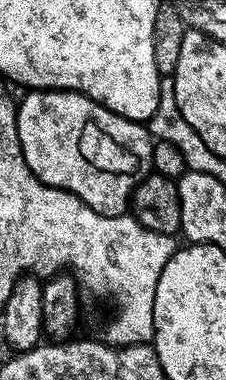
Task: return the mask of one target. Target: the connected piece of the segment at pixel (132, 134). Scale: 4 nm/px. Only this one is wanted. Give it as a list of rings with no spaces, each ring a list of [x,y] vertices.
[[[28,90],[25,95],[24,99],[19,99],[16,107],[16,127],[18,128],[18,140],[22,148],[22,156],[30,168],[30,172],[34,172],[34,176],[38,176],[38,180],[42,180],[46,185],[68,190],[74,196],[78,196],[86,205],[94,208],[94,212],[98,212],[102,216],[118,216],[125,213],[129,209],[134,188],[153,169],[152,144],[154,144],[154,138],[149,133],[149,127],[143,121],[118,116],[102,104],[90,100],[85,94],[75,94],[72,90]]]

